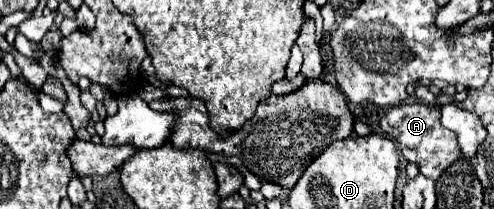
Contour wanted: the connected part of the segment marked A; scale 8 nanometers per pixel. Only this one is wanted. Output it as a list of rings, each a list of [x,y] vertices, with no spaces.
[[[412,103],[412,105],[402,105],[402,107],[392,107],[382,119],[380,119],[380,129],[392,137],[394,141],[398,141],[402,155],[406,157],[406,161],[412,161],[420,167],[420,173],[424,177],[430,179],[438,179],[442,175],[442,171],[446,167],[450,167],[456,159],[462,157],[460,145],[456,141],[456,135],[452,135],[452,131],[448,131],[446,127],[442,127],[440,123],[440,109],[432,107],[432,105],[420,105],[420,103]]]

